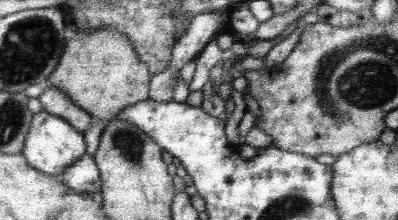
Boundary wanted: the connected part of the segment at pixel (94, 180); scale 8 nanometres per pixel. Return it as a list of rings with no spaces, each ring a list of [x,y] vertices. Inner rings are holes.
[[[92,155],[81,156],[59,176],[61,183],[70,187],[75,194],[99,195],[102,181],[98,175],[97,163]]]

